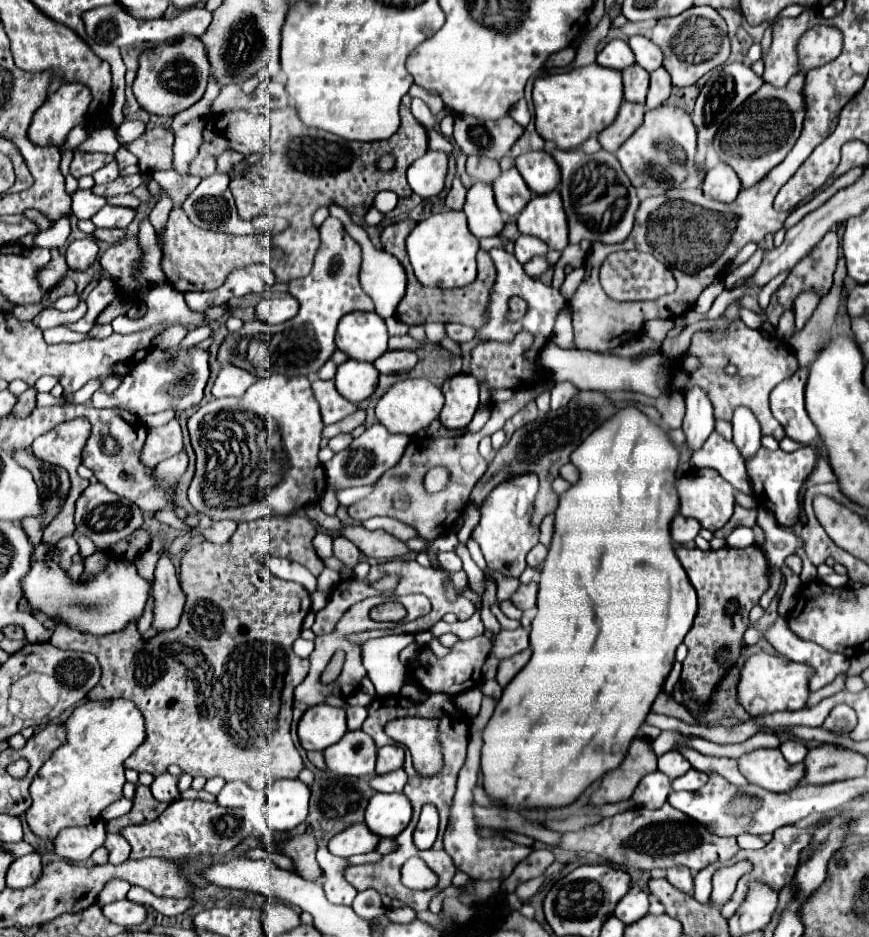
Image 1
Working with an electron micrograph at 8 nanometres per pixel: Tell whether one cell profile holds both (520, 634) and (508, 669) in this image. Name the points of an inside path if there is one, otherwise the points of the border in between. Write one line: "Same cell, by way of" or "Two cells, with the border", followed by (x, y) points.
Two cells, with the border (500, 661), (508, 659), (510, 658), (510, 656), (514, 656), (514, 654), (518, 654), (518, 652), (526, 650), (526, 648), (529, 647)

